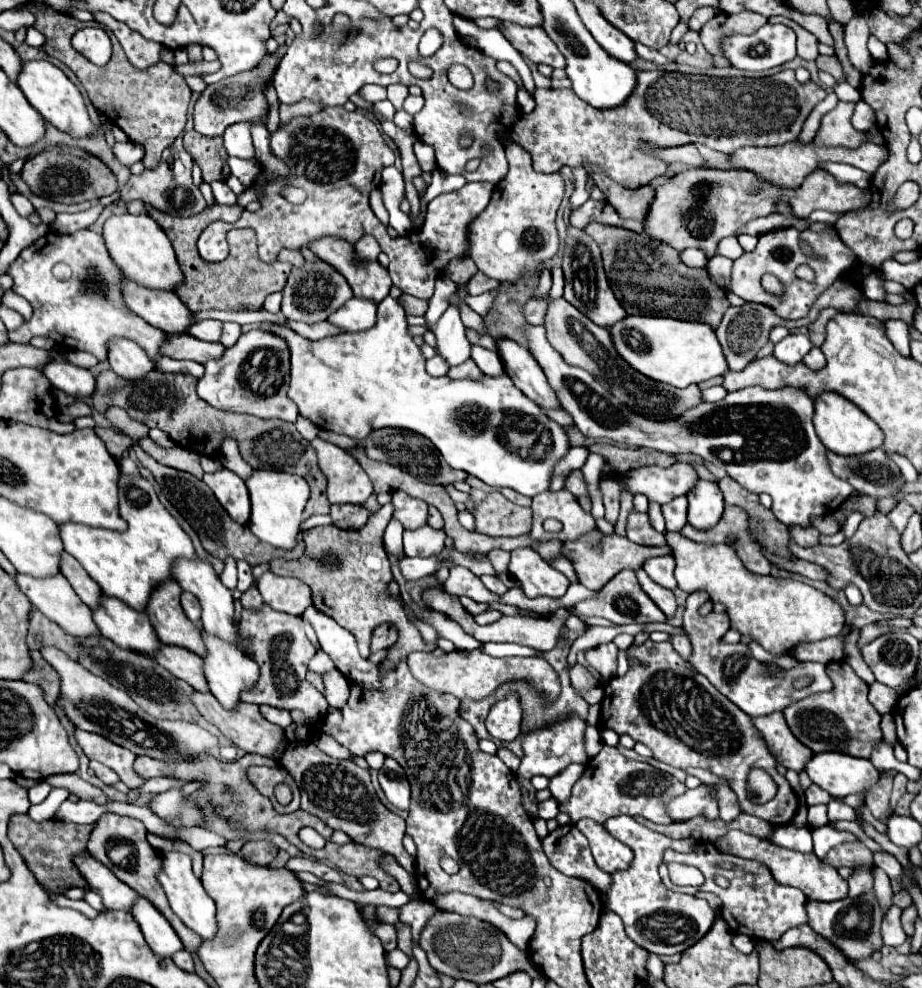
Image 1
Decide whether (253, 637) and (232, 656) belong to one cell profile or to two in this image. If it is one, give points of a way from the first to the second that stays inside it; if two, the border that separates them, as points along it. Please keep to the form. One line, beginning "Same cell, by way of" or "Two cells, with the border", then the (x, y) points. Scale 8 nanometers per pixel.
Two cells, with the border (239, 646), (247, 656), (250, 656), (258, 664), (260, 670), (257, 684), (253, 688), (241, 692), (241, 702)

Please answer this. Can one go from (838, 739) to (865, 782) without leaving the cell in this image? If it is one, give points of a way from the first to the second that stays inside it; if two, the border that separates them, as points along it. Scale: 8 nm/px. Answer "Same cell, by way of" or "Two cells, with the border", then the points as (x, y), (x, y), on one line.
Two cells, with the border (813, 753), (840, 752), (847, 753), (848, 755), (854, 757), (869, 759)

